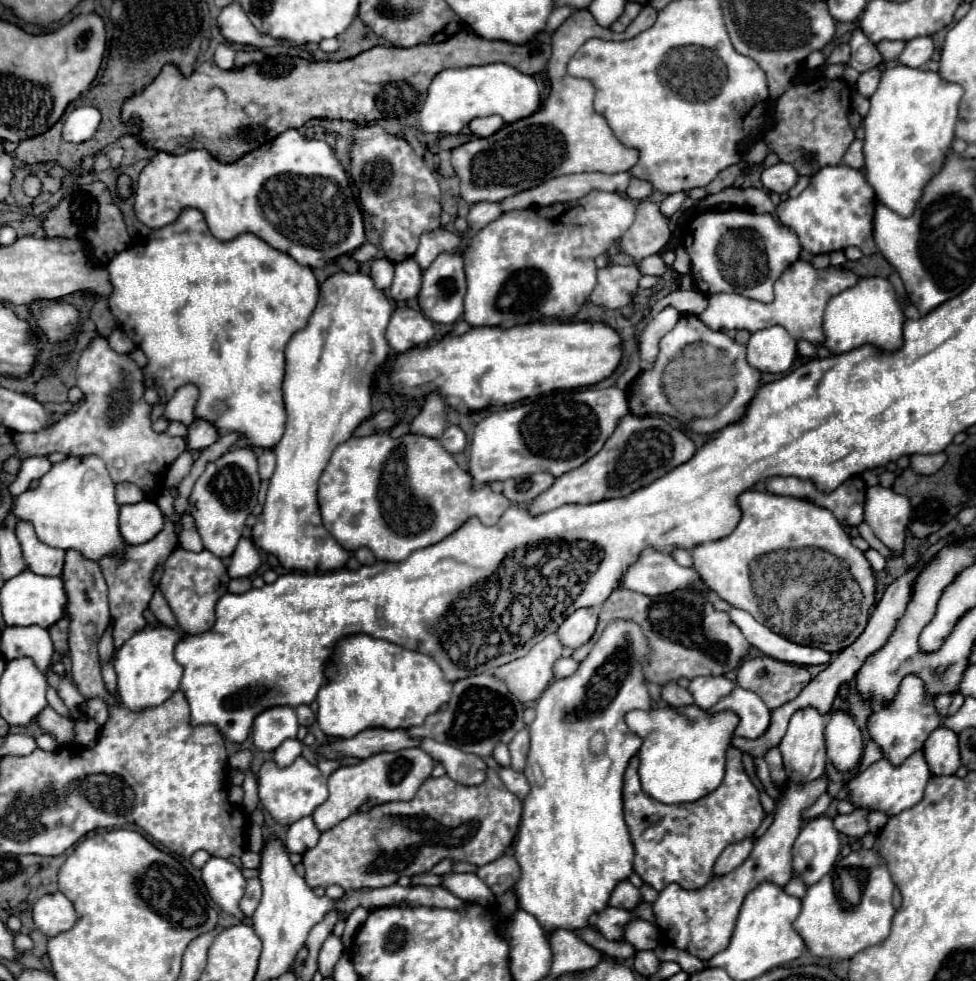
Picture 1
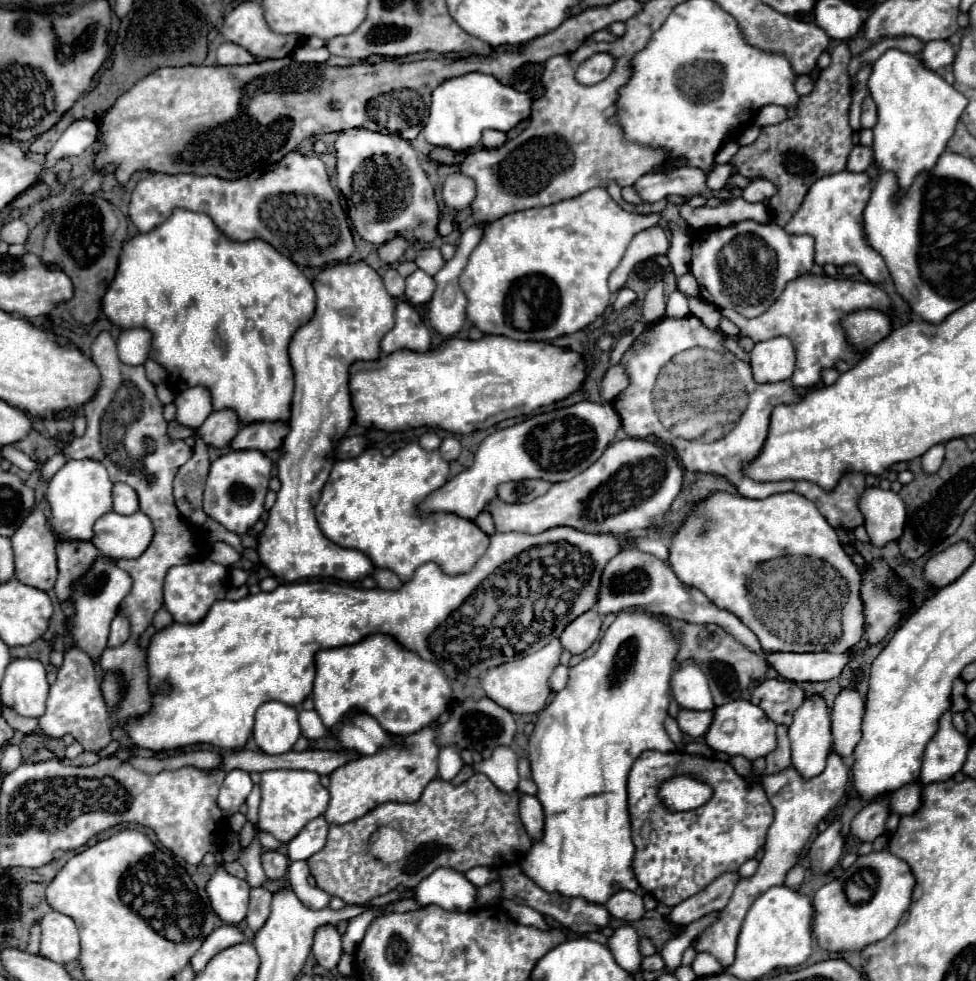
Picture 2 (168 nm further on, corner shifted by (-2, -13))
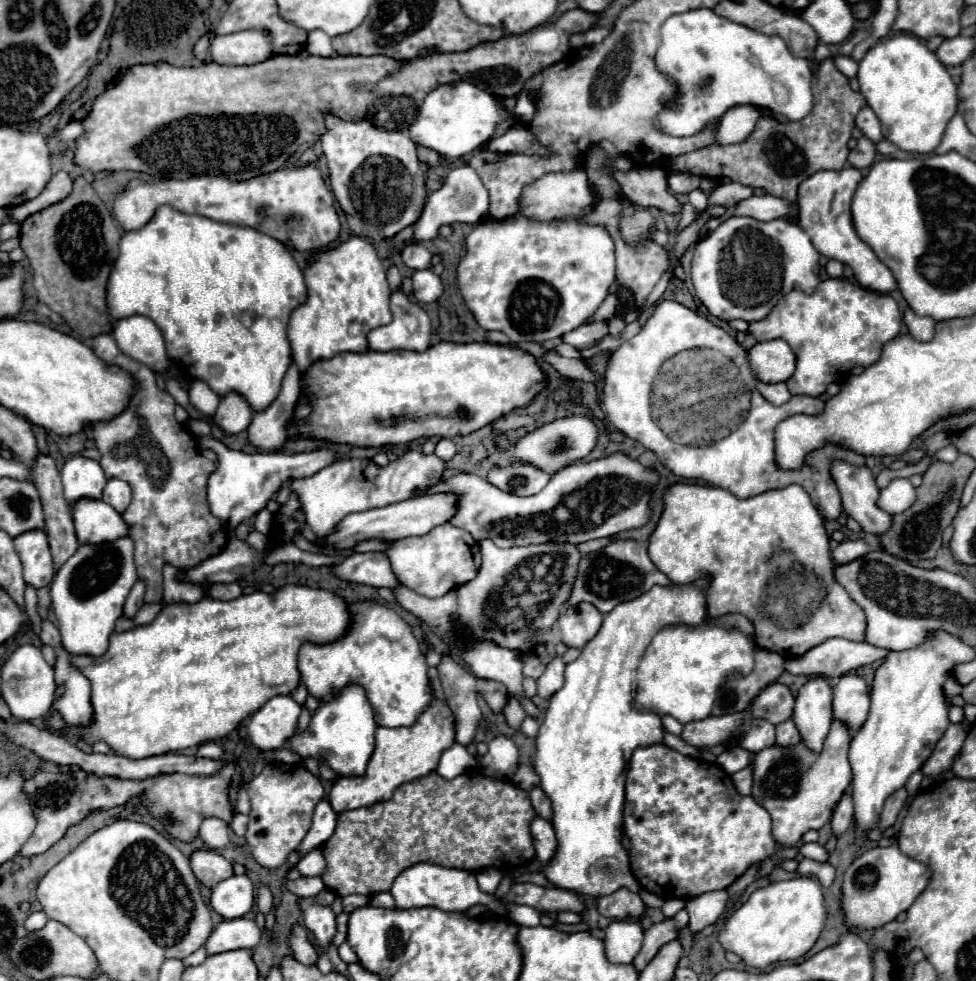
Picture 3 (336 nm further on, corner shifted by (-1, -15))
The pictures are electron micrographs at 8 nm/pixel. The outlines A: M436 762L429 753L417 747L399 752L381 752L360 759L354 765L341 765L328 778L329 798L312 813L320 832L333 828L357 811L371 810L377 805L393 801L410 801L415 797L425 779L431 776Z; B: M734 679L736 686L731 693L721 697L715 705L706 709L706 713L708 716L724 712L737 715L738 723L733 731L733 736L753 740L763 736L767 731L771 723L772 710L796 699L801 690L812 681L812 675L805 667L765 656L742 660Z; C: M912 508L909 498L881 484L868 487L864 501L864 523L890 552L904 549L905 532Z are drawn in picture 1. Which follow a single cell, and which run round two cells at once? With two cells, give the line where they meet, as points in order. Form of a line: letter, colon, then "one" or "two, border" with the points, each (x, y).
A: one
B: two, border (736, 686), (752, 690), (771, 710)
C: one

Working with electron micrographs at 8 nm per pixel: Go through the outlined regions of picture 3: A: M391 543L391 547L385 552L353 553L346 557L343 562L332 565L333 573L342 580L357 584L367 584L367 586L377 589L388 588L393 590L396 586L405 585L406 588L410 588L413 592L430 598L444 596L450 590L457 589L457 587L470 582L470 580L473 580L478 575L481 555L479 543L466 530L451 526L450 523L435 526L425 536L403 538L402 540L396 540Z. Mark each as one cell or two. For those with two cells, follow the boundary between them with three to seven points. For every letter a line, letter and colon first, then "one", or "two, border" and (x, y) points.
A: two, border (385, 552), (390, 562), (391, 570), (401, 584)

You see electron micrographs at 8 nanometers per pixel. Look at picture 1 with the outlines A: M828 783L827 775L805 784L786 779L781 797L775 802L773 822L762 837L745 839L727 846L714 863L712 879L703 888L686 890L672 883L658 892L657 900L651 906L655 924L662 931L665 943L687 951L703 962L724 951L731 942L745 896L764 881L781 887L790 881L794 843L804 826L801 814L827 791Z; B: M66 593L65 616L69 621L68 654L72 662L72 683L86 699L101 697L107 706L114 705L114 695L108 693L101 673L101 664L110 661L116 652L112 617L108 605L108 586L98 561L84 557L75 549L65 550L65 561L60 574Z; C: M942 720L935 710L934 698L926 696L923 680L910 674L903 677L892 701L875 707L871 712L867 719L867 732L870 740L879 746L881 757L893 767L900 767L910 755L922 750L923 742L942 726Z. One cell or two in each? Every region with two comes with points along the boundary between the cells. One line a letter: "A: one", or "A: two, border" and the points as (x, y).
A: two, border (754, 840), (749, 854), (741, 864), (725, 874), (712, 877)
B: two, border (111, 624), (106, 627), (99, 637), (97, 644), (100, 664)
C: one

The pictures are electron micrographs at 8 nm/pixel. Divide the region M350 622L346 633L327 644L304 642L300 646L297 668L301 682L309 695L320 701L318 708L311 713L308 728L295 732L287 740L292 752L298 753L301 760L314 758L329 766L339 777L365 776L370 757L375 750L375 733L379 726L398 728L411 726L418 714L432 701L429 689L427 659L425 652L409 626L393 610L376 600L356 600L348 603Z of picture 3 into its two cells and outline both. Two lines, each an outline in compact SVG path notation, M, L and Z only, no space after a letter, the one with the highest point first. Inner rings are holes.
M376 600L348 603L350 622L346 633L327 644L304 642L297 668L309 695L318 701L331 700L336 691L349 683L361 684L372 705L379 726L411 726L418 714L432 701L425 652L409 626L393 610Z
M349 683L340 688L331 700L320 701L318 708L311 713L308 728L295 732L287 740L292 752L298 753L301 760L314 758L329 766L339 777L365 776L370 757L375 750L375 733L379 728L375 714L368 701L366 690L361 684Z

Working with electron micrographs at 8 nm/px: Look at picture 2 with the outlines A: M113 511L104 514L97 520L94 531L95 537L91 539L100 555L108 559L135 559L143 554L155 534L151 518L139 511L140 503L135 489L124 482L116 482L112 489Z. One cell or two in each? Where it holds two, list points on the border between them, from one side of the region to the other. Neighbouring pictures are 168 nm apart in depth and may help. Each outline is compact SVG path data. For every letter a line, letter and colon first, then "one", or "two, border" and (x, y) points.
A: two, border (113, 511), (124, 515), (138, 511)

